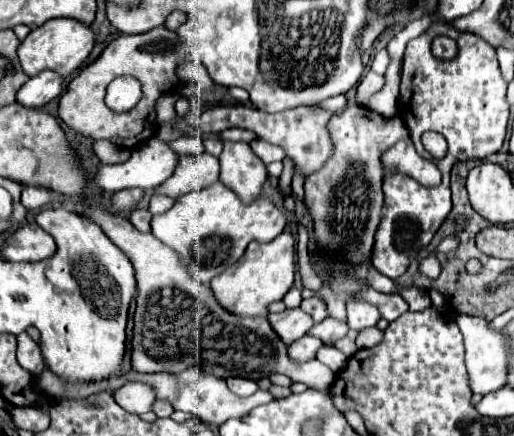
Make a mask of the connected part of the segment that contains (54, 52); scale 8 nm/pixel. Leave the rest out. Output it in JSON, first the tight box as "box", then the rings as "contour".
{"box":[19,19,95,77],"contour":[[[51,19],[45,25],[31,29],[31,33],[19,45],[21,69],[29,77],[33,77],[45,69],[51,69],[51,71],[59,73],[61,77],[69,77],[75,69],[79,69],[85,63],[93,45],[95,45],[95,33],[91,27],[81,25],[79,21],[73,21],[73,19]]]}

